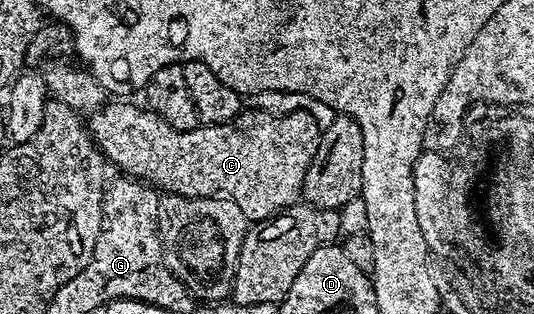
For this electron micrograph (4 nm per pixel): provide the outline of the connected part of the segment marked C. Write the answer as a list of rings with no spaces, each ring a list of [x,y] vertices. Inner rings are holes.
[[[132,102],[112,103],[116,104],[107,103],[90,116],[92,138],[109,165],[117,164],[125,177],[135,178],[148,186],[153,184],[161,188],[156,190],[164,194],[185,196],[191,200],[201,200],[207,196],[235,200],[250,222],[269,221],[301,199],[308,167],[312,165],[322,143],[320,121],[306,111],[289,116],[271,116],[267,110],[244,110],[238,122],[209,124],[189,132],[179,132],[147,107],[144,109],[128,104]]]

